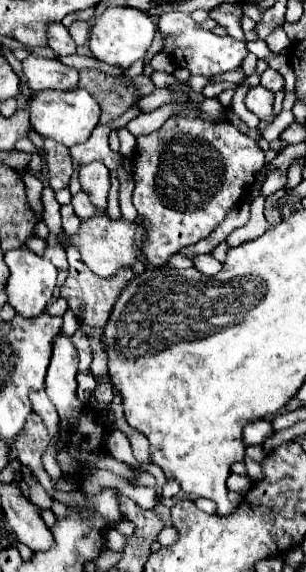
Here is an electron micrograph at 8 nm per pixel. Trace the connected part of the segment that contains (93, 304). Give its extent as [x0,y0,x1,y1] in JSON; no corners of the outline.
[61,247,134,327]

